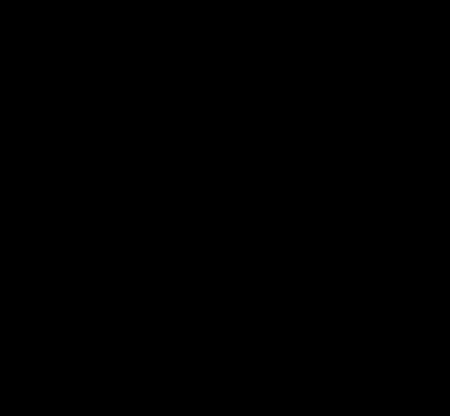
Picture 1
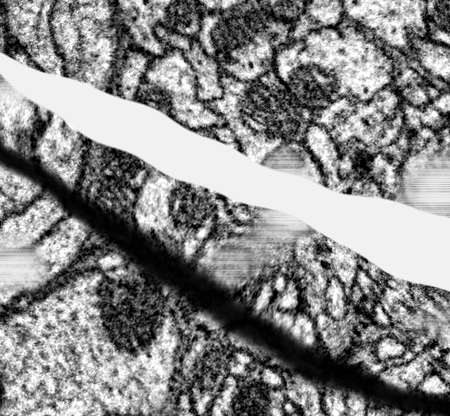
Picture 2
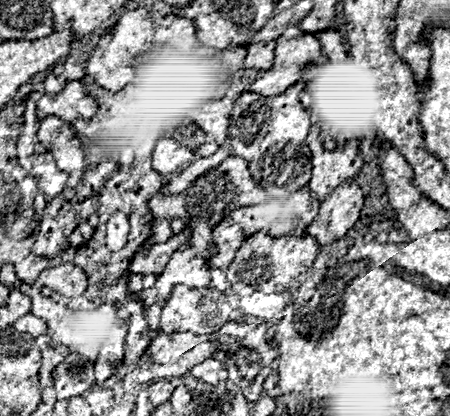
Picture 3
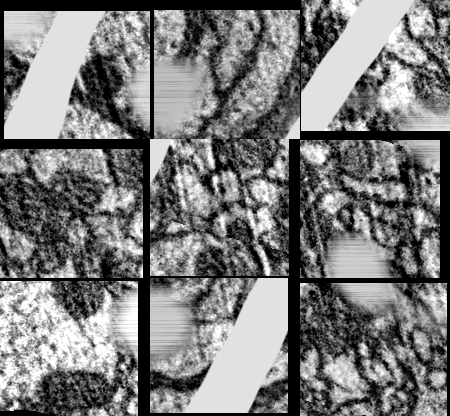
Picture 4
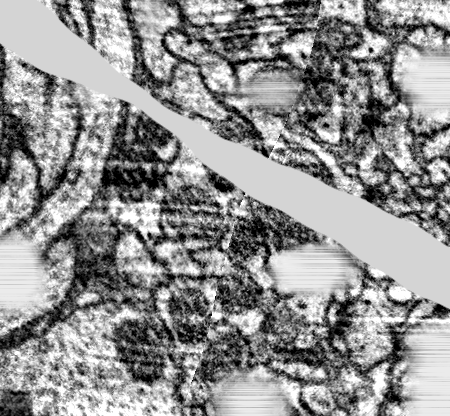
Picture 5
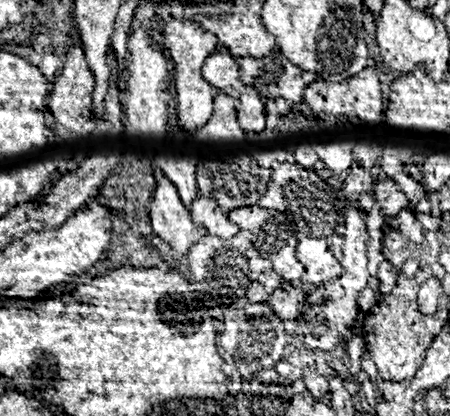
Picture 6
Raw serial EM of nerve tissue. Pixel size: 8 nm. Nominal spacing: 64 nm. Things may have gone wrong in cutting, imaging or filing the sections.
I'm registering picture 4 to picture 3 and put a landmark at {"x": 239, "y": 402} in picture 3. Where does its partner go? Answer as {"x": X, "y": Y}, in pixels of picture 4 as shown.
{"x": 304, "y": 233}

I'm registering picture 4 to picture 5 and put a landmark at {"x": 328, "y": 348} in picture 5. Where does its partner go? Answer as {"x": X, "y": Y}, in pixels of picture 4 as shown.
{"x": 401, "y": 182}

